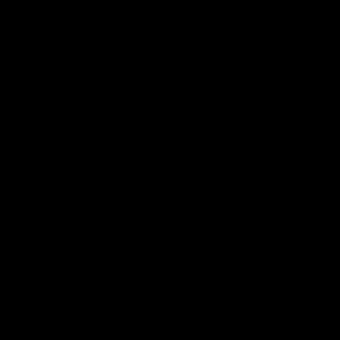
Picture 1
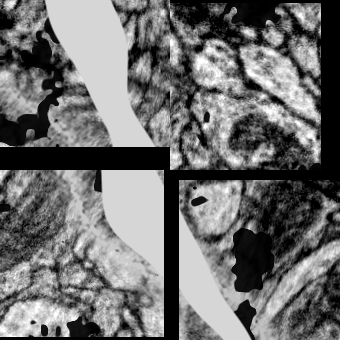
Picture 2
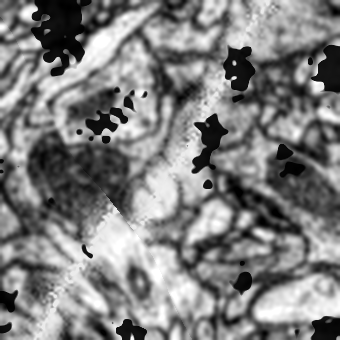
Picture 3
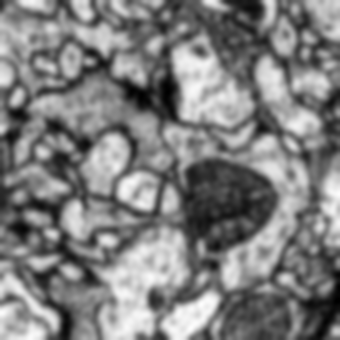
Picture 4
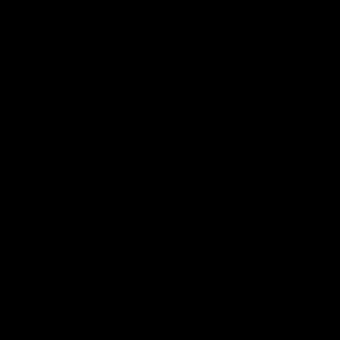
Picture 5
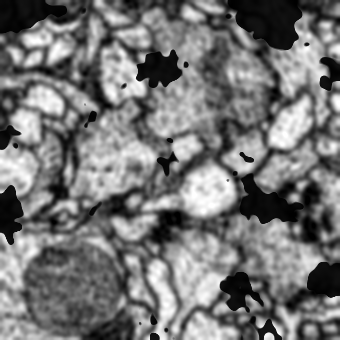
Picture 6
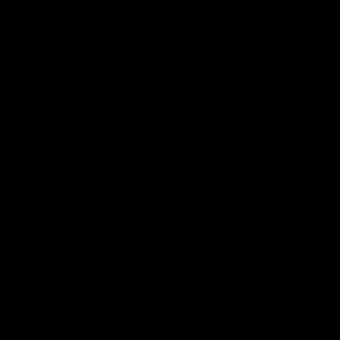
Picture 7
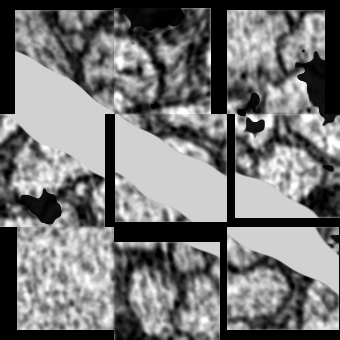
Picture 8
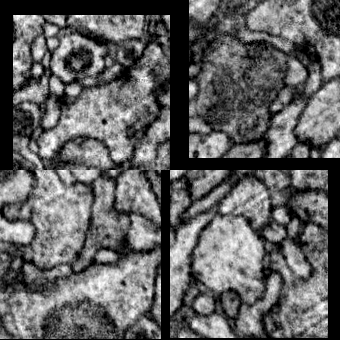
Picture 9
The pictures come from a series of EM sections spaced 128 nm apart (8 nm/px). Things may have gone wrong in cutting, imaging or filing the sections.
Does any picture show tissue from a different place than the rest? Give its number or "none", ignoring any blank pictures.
8

